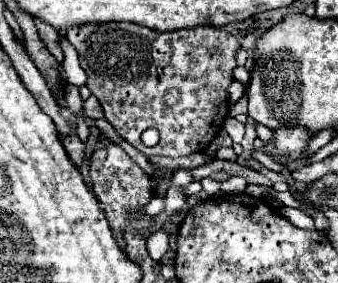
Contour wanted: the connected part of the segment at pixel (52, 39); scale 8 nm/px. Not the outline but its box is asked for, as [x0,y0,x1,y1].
[34,20,64,64]

